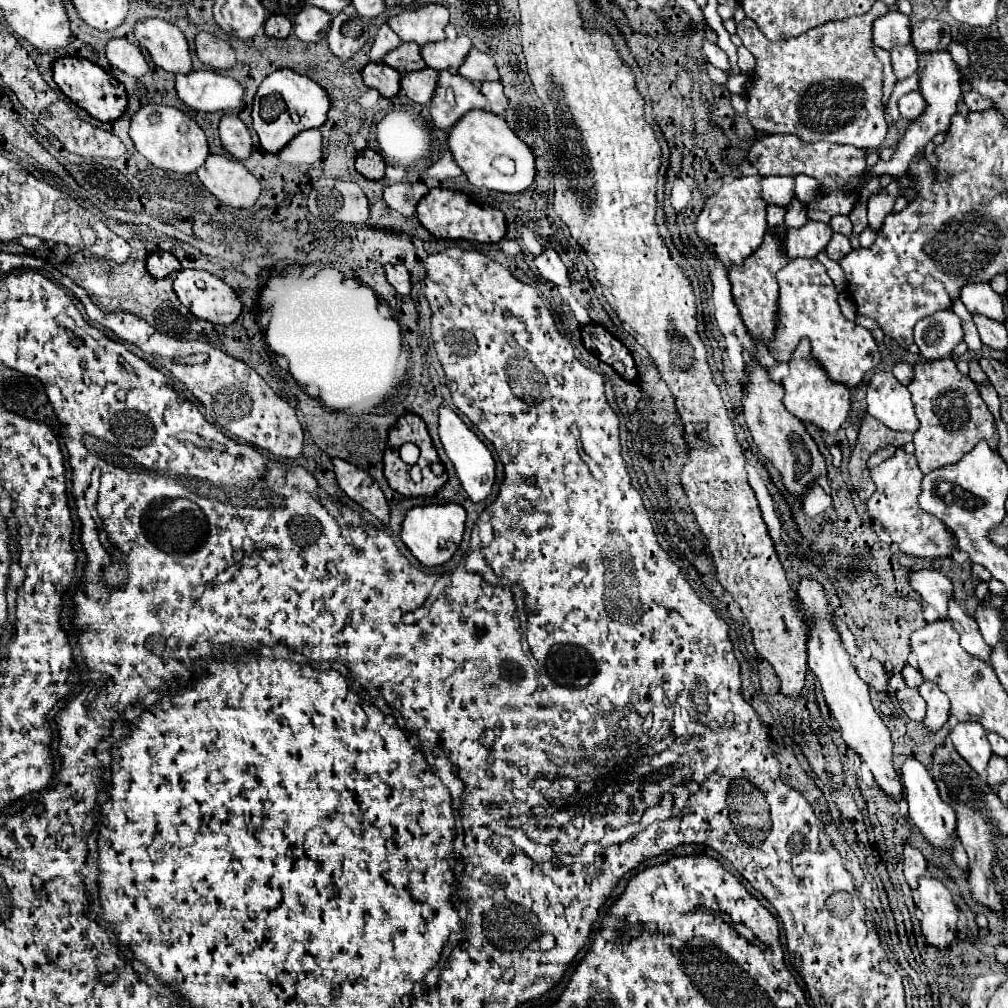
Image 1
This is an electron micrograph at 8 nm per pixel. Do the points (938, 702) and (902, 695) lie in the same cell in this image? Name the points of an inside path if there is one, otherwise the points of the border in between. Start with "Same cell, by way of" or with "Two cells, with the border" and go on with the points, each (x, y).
Two cells, with the border (918, 689), (919, 694), (921, 694), (923, 700), (926, 702), (926, 715), (924, 715), (922, 722)

